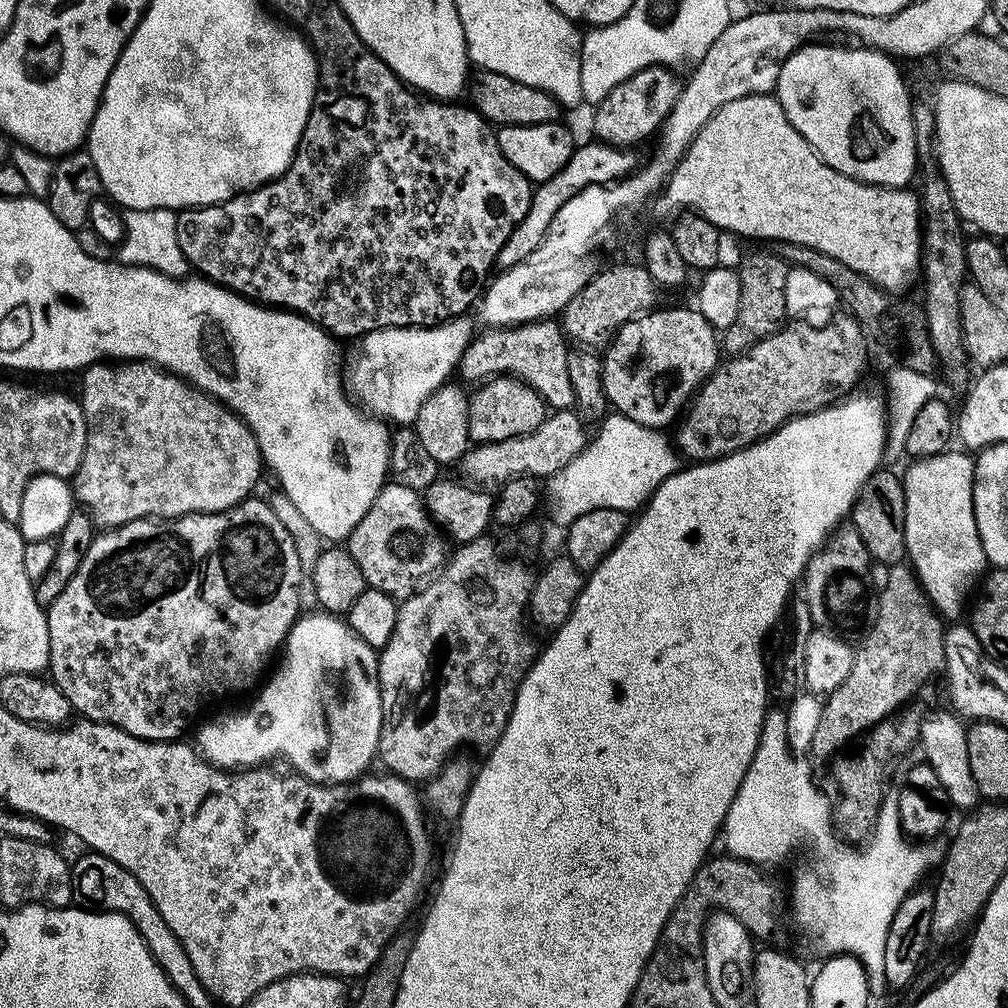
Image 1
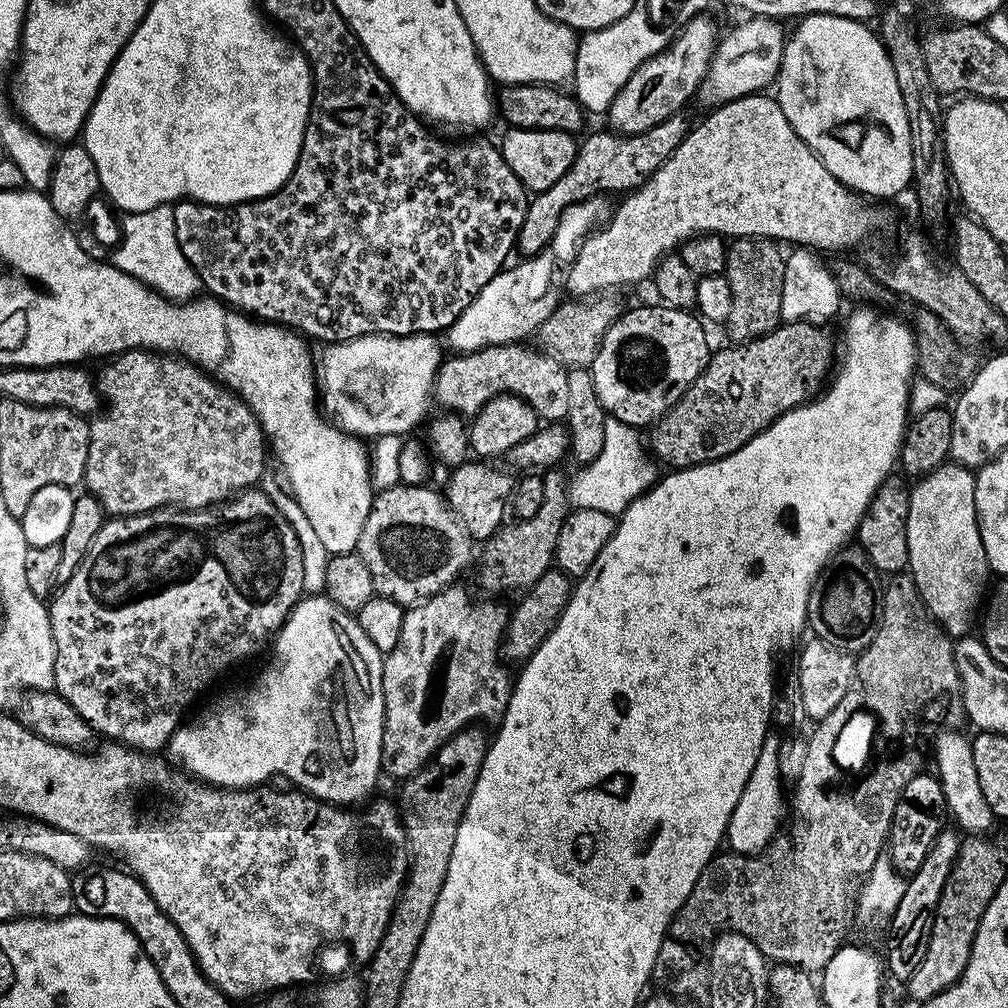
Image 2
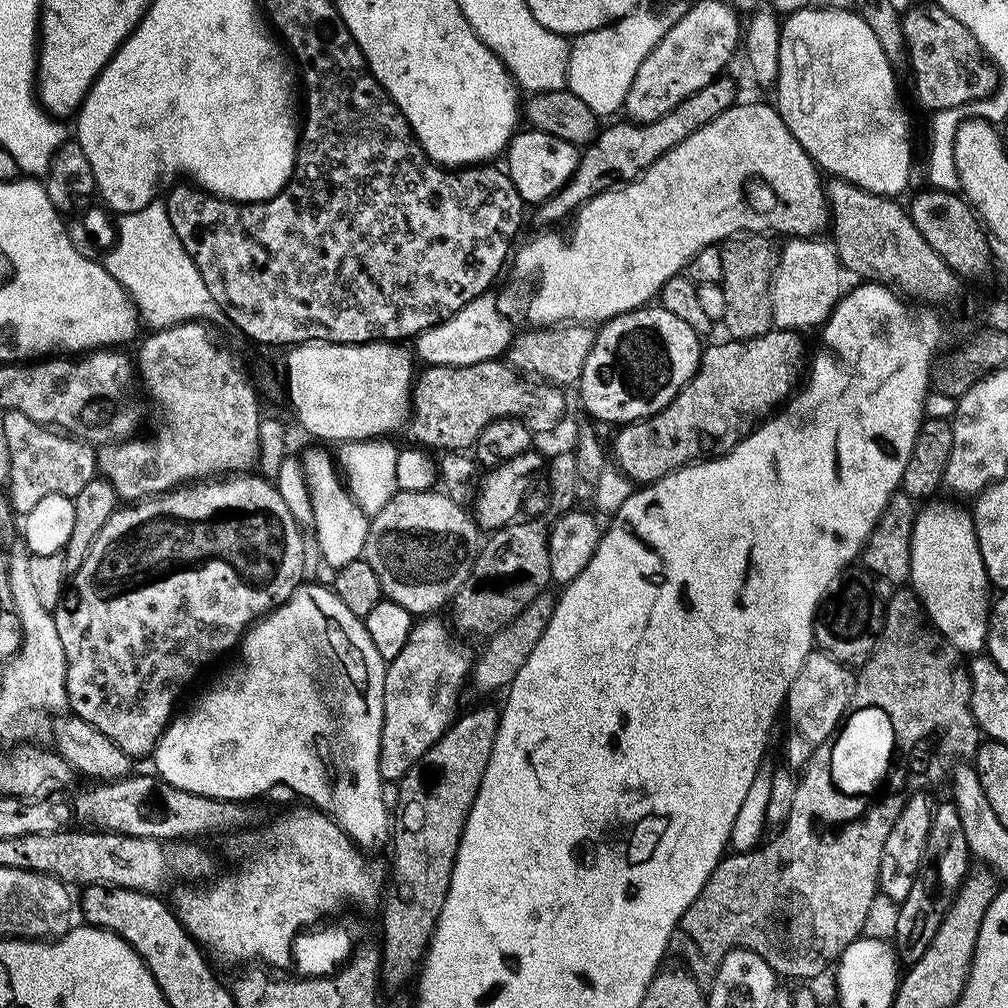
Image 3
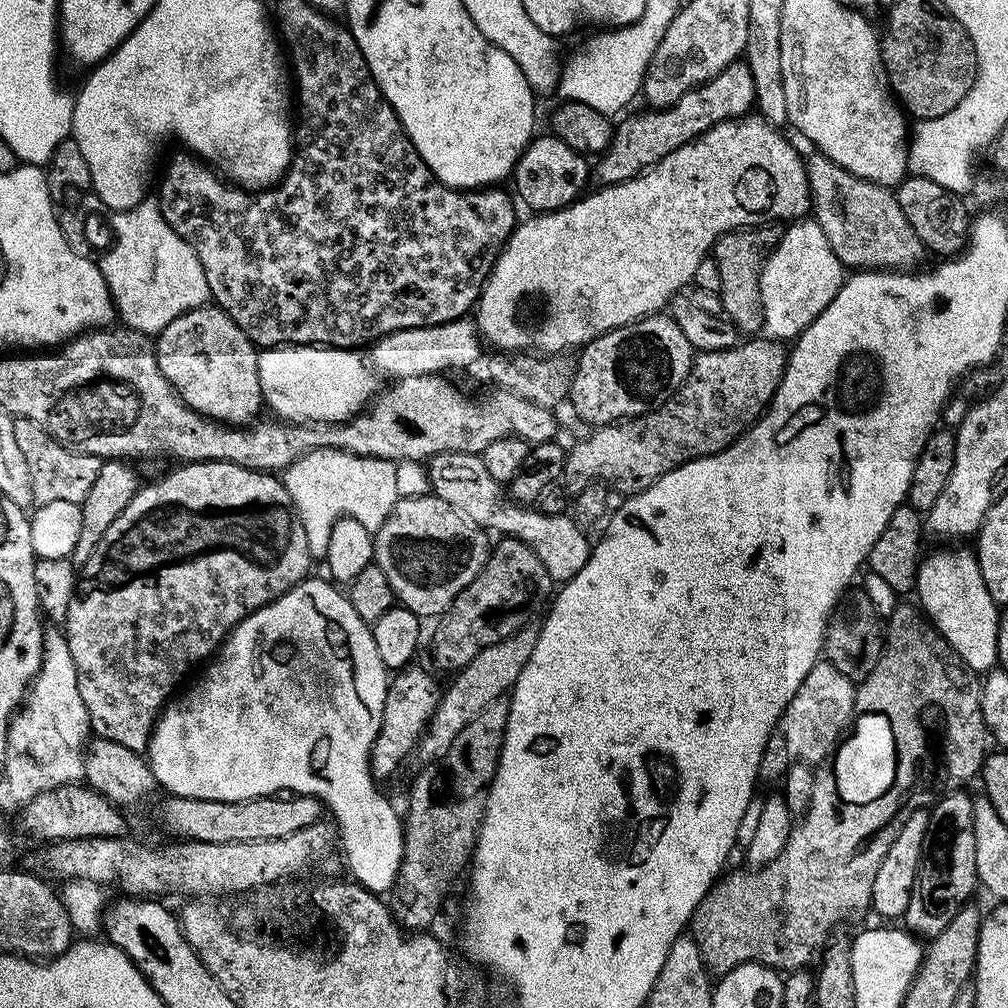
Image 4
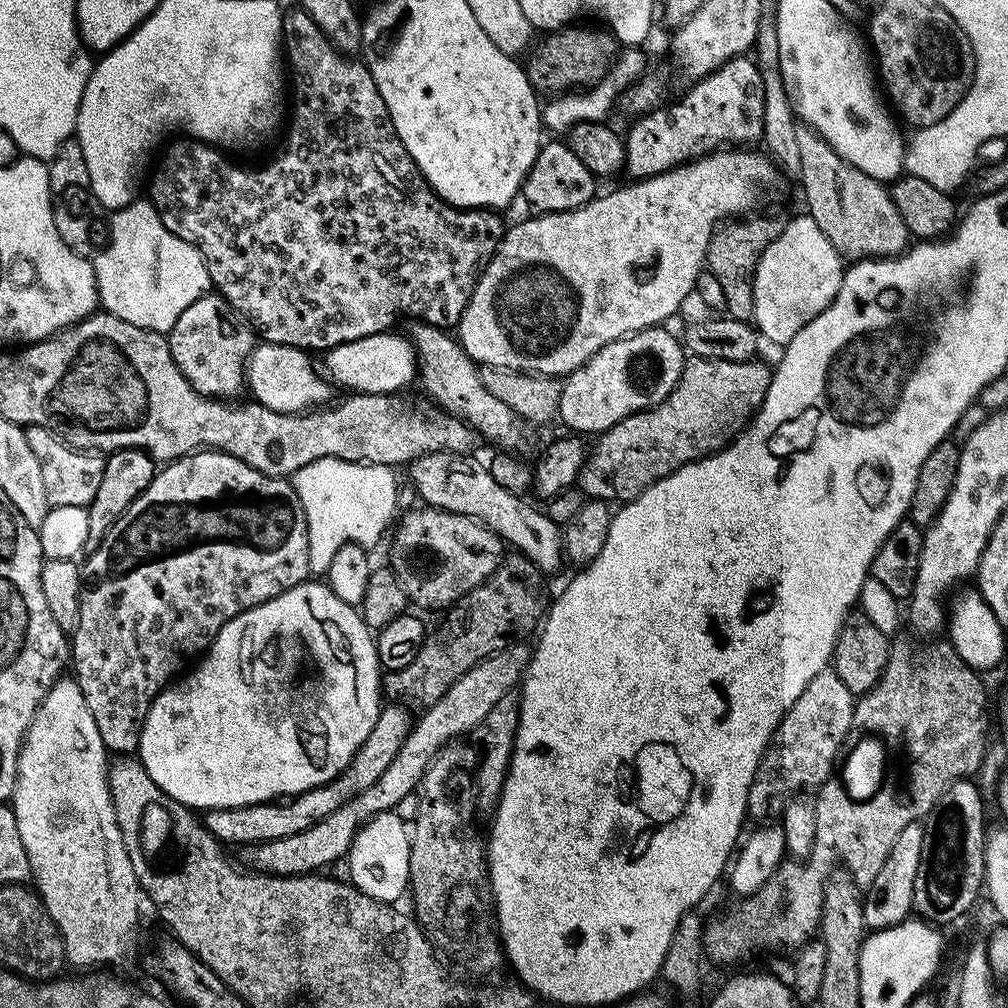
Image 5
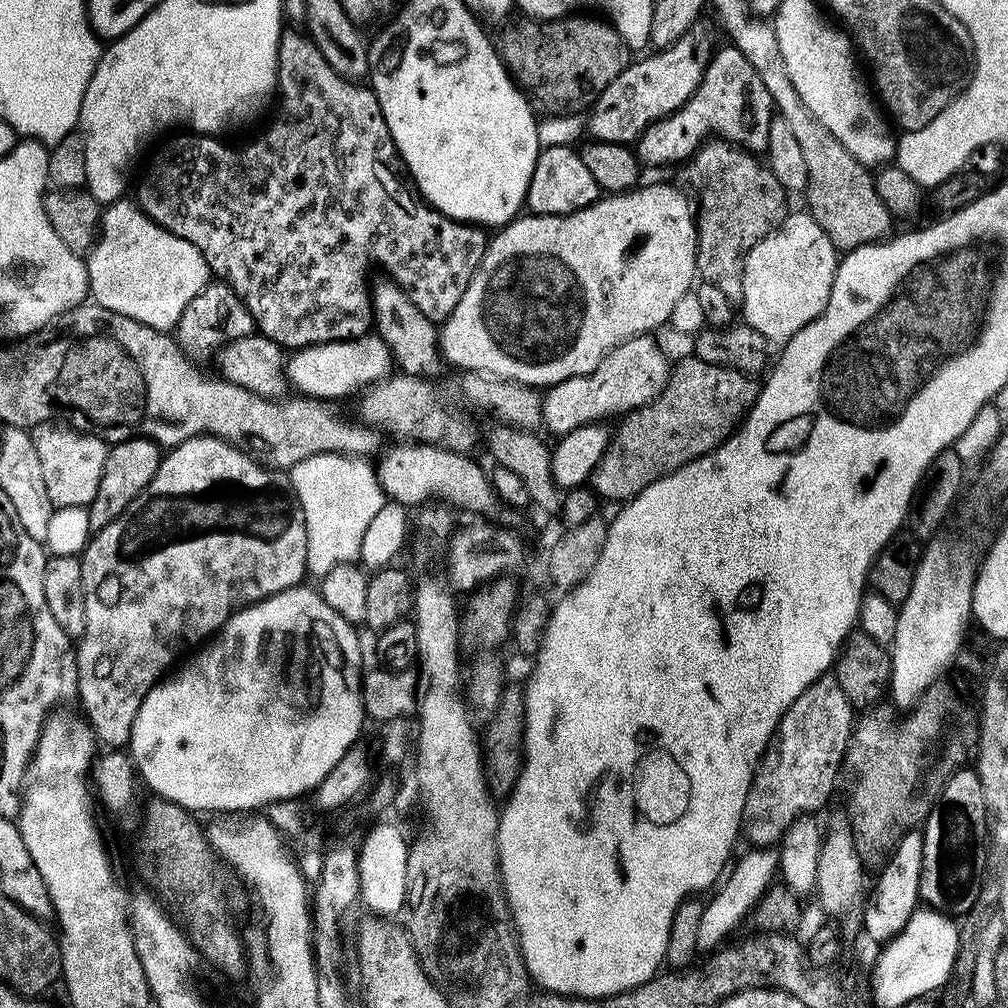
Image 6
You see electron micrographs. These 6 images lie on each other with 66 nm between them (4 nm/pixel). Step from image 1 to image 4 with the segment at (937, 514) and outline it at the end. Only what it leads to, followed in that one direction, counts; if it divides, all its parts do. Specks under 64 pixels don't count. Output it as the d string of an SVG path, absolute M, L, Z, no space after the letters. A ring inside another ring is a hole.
M960 548L957 552L932 552L920 561L914 589L915 599L942 638L954 646L958 658L977 674L987 674L997 667L1000 612L982 578L975 551Z

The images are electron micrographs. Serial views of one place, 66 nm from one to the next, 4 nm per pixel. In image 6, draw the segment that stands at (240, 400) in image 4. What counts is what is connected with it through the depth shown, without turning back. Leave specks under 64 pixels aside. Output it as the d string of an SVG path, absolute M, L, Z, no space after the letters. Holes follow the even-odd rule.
M209 282L193 301L186 306L179 323L174 328L174 336L188 356L197 362L204 362L208 355L215 353L225 344L234 342L243 336L251 336L254 332L250 310L234 294L234 290L223 282Z

